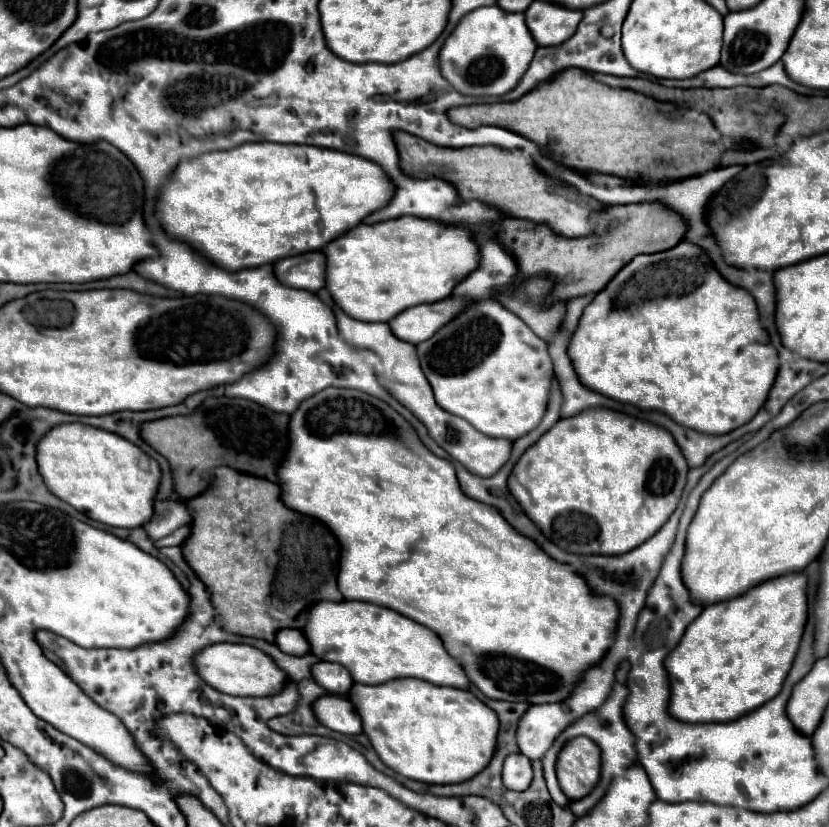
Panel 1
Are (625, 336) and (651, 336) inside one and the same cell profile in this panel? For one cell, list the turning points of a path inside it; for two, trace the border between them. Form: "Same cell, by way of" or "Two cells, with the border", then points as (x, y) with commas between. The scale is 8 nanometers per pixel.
Same cell, by way of (638, 334)

